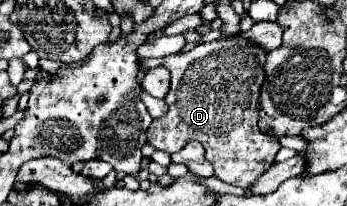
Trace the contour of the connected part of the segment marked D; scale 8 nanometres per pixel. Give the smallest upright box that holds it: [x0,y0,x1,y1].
[148,35,280,189]

